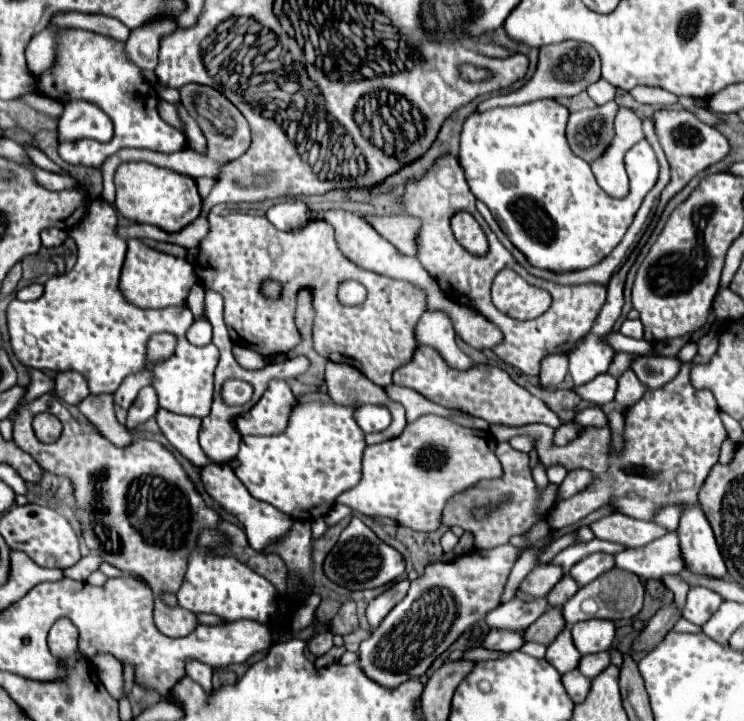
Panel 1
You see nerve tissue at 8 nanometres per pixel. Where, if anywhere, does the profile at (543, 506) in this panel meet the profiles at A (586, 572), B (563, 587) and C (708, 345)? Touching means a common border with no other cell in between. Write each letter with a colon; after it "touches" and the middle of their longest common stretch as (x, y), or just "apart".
A: apart
B: apart
C: touches (551, 509)

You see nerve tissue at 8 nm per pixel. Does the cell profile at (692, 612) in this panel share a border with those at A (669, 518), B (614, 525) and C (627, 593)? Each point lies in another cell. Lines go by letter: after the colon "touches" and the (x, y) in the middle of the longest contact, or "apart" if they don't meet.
A: apart
B: apart
C: apart

